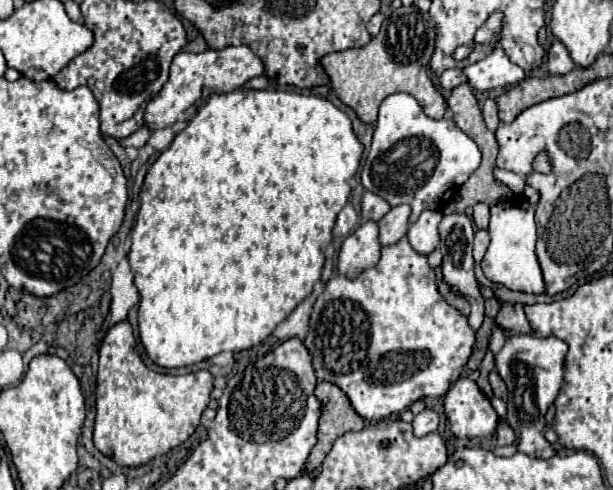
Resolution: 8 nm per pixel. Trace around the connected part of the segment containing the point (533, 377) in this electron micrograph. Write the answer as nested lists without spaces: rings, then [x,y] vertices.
[[[516,334],[506,340],[504,348],[496,354],[496,370],[508,386],[504,422],[518,434],[518,452],[522,454],[534,458],[550,458],[556,454],[554,446],[544,438],[544,430],[548,406],[556,400],[558,390],[562,386],[566,350],[568,346],[554,336],[534,338],[528,334]]]

